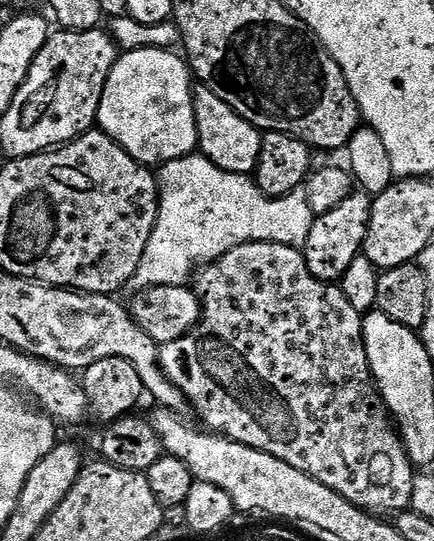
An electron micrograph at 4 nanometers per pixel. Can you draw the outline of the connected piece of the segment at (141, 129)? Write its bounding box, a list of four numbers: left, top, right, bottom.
[96,49,198,167]

